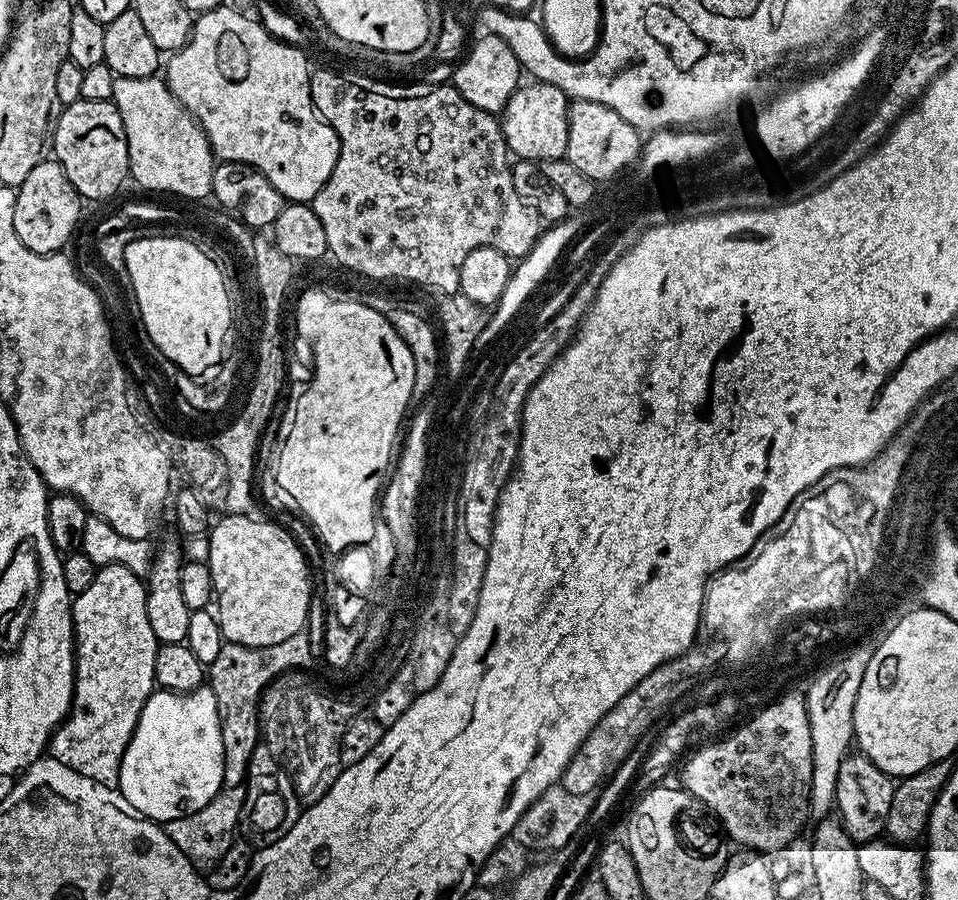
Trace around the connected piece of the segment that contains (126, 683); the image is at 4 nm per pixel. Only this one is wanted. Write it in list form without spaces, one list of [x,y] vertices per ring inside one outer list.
[[[117,564],[97,567],[94,582],[90,582],[86,590],[75,593],[72,601],[72,634],[76,652],[76,681],[72,687],[72,706],[59,728],[53,732],[46,749],[47,755],[52,755],[61,766],[54,760],[48,762],[46,758],[38,764],[38,794],[43,800],[48,800],[48,796],[56,796],[60,804],[76,807],[76,812],[118,810],[121,815],[131,813],[120,790],[120,763],[142,714],[142,706],[146,706],[156,688],[154,658],[158,641],[154,630],[150,630],[150,618],[146,614],[147,597],[145,581],[126,570],[126,566]]]

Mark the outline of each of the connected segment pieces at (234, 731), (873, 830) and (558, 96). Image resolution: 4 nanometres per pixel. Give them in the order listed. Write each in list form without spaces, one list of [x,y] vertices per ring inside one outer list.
[[[226,642],[222,646],[222,650],[218,650],[218,658],[214,658],[214,662],[207,669],[206,676],[210,681],[214,698],[218,702],[218,718],[222,730],[222,754],[224,755],[224,787],[238,787],[245,783],[252,755],[256,753],[256,746],[262,740],[262,724],[258,719],[258,709],[262,697],[252,692],[252,684],[254,684],[254,676],[256,676],[256,682],[258,682],[258,678],[266,678],[266,660],[252,656],[250,646]]]
[[[846,755],[838,770],[835,811],[848,837],[857,845],[862,845],[870,843],[871,840],[879,840],[885,835],[896,784],[893,777],[878,770],[878,766],[874,766],[868,756],[855,755]]]
[[[539,82],[521,83],[499,117],[509,153],[522,160],[563,161],[568,154],[569,111],[569,97],[558,90],[558,86]]]

